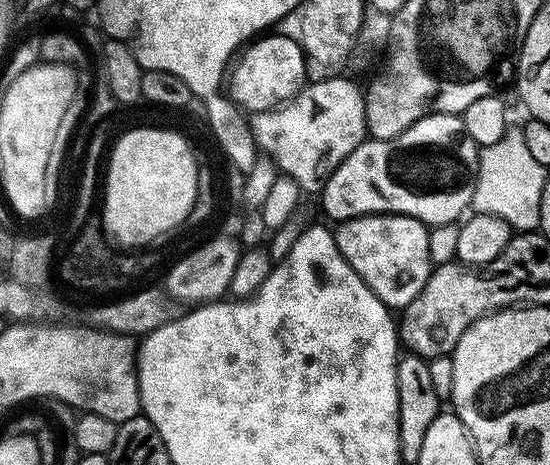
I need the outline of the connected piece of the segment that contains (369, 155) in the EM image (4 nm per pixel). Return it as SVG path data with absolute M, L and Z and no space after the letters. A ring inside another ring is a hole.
M368 138L356 146L347 160L325 179L322 192L322 206L325 214L335 223L346 222L352 218L364 217L367 214L395 213L416 218L428 227L441 226L444 223L456 222L452 217L463 215L472 203L471 198L400 198L399 190L388 186L388 178L384 178L384 154L388 154L388 143L384 139ZM372 162L372 166L368 166ZM380 162L380 166L376 166Z

